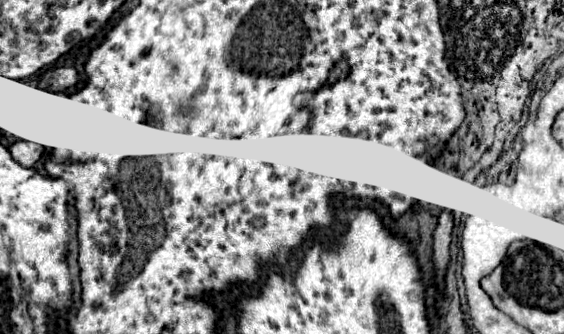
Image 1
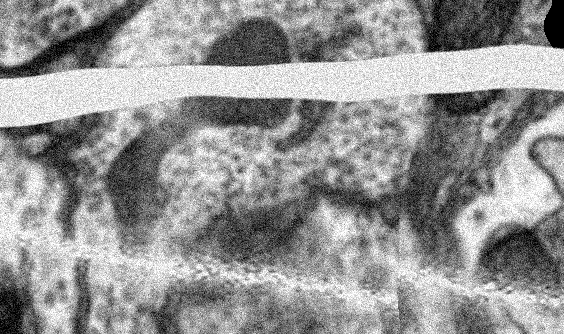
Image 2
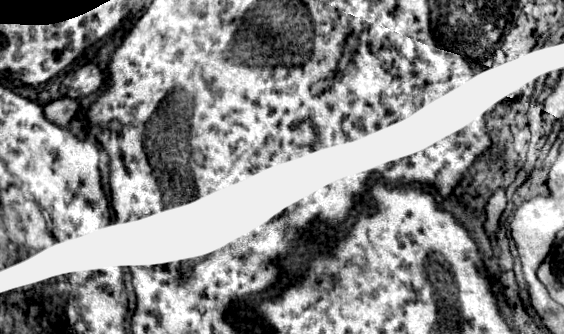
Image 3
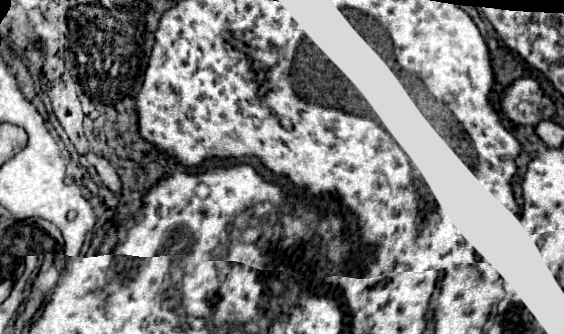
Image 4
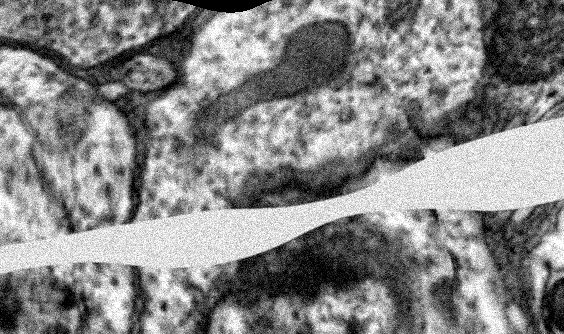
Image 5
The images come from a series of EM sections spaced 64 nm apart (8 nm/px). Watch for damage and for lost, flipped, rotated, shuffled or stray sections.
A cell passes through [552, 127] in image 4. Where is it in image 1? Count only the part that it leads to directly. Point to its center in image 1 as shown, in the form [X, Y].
[26, 153]

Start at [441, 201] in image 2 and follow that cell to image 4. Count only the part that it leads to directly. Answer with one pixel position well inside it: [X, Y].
[107, 175]

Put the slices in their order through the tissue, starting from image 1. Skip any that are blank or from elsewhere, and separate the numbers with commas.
1, 3, 2, 4, 5

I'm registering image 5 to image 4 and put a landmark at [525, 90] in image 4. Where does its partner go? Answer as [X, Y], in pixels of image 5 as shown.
[142, 63]

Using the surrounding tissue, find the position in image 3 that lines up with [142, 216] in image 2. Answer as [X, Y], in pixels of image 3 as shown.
[182, 180]

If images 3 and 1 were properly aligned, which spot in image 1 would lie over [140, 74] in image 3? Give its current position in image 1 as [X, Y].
[125, 77]

